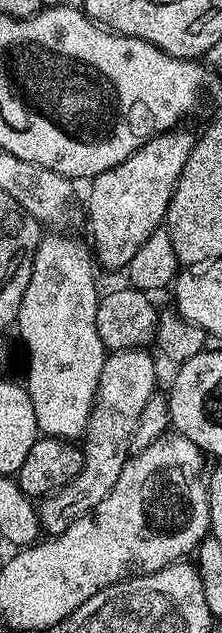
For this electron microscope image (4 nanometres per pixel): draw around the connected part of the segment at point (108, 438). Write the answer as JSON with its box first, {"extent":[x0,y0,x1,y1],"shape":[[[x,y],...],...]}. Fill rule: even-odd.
{"extent":[38,349,158,535],"shape":[[[125,349],[124,351],[113,351],[107,356],[104,363],[104,371],[100,371],[100,383],[94,396],[94,406],[90,412],[90,422],[84,434],[84,452],[82,455],[82,470],[76,479],[72,479],[64,488],[57,493],[50,494],[41,502],[38,509],[38,519],[43,530],[47,534],[57,535],[73,523],[78,517],[84,516],[104,500],[116,487],[116,479],[120,479],[120,471],[125,467],[132,453],[134,444],[134,432],[136,423],[140,423],[140,413],[148,403],[148,399],[155,396],[154,384],[158,381],[158,369],[154,361],[149,357],[146,349]]]}

